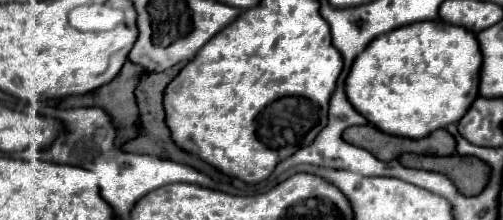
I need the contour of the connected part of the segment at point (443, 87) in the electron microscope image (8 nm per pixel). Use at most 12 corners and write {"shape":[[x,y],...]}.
{"shape":[[415,22],[355,58],[347,98],[425,138],[479,96],[471,30]]}

